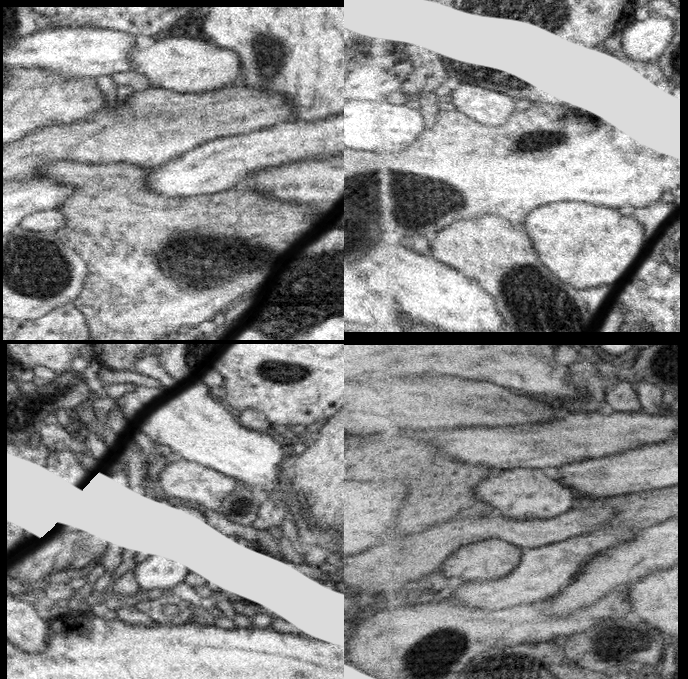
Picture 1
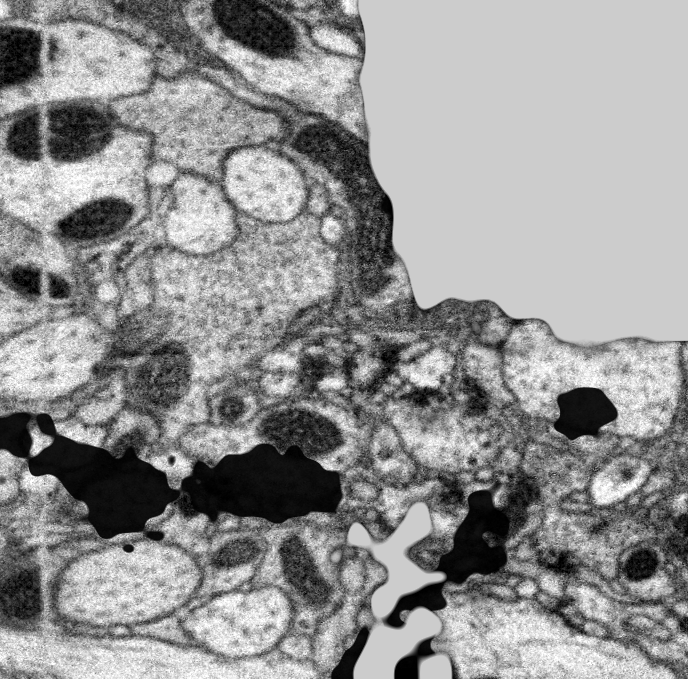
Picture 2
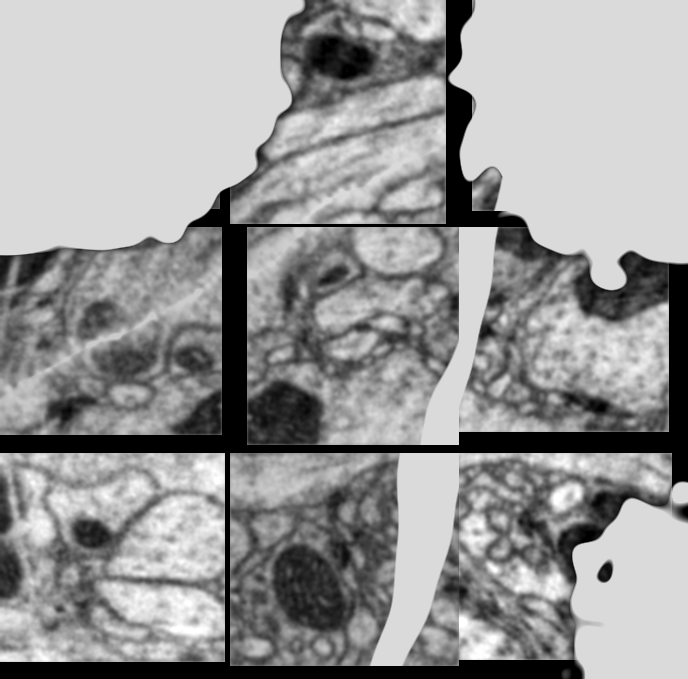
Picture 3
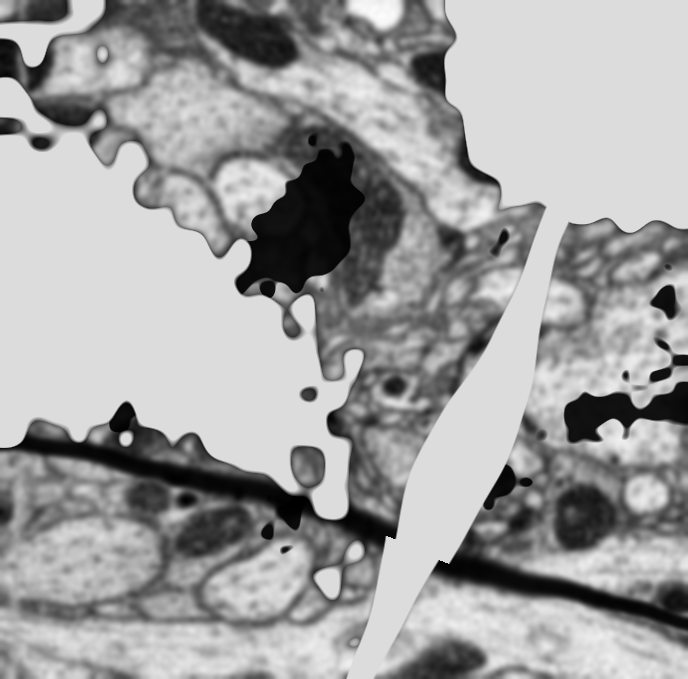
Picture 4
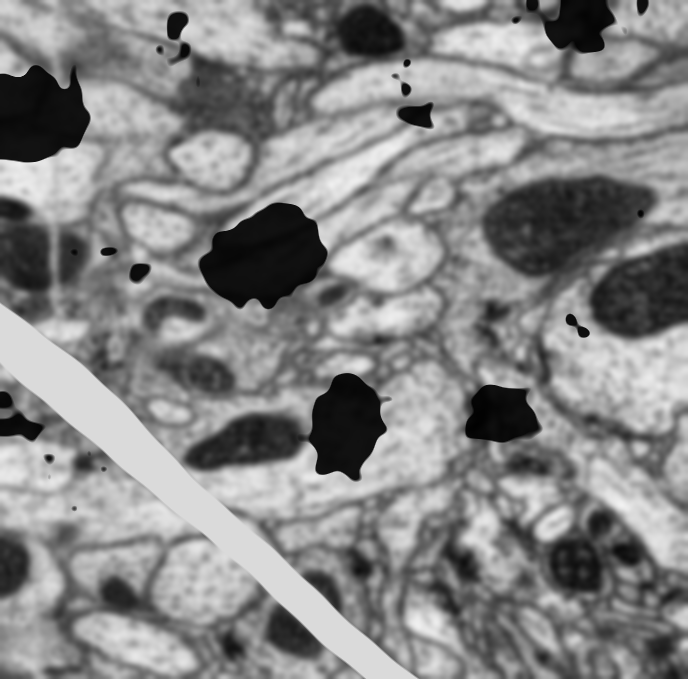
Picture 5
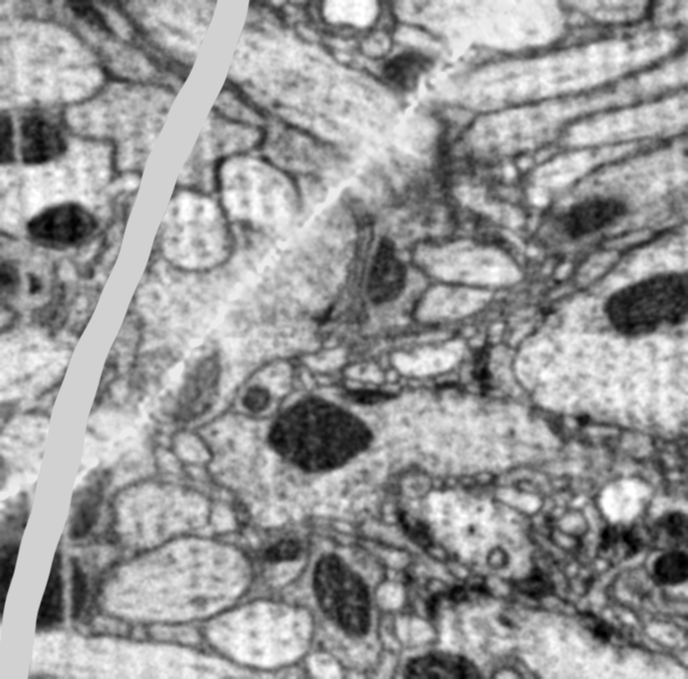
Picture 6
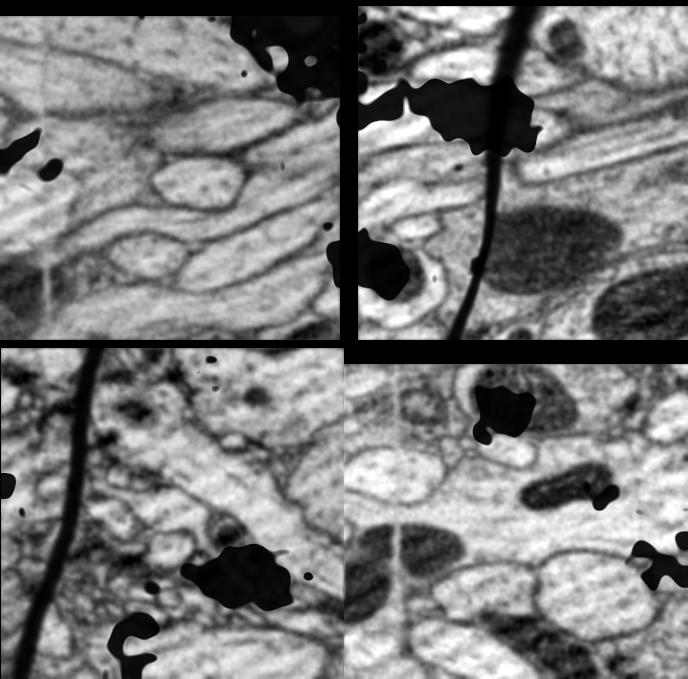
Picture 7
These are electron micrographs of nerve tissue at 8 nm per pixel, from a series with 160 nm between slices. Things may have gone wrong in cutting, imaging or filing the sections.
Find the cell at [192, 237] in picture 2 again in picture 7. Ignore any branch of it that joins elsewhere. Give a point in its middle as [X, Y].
[152, 256]

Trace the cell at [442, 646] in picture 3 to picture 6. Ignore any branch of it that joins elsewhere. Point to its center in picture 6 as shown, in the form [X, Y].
[412, 632]

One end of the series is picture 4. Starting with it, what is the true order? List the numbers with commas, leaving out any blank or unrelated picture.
4, 2, 6, 3, 5, 7, 1

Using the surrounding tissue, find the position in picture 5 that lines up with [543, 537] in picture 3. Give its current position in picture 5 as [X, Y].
[534, 548]

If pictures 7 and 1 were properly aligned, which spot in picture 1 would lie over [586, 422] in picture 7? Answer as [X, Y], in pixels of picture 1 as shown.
[582, 27]

